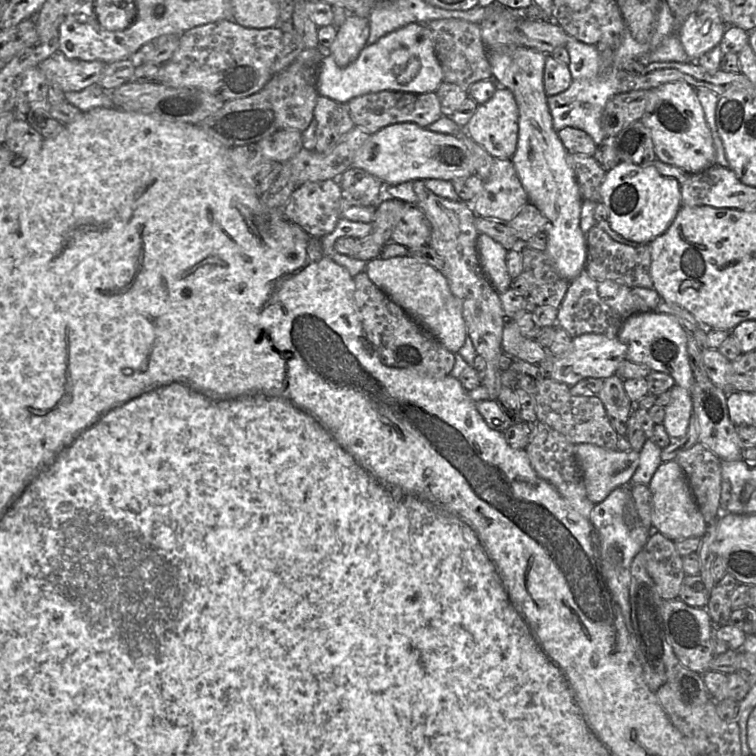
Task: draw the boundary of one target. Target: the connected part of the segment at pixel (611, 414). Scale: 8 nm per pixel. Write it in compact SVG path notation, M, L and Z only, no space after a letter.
M616 374L605 378L603 387L597 395L604 405L611 425L621 437L626 435L631 413L631 401L624 390L623 383L624 380Z

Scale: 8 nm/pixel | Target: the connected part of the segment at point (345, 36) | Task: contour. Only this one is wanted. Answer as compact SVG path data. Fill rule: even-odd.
M349 13L344 23L337 29L335 40L326 54L331 55L339 67L348 66L367 45L369 31L367 17Z

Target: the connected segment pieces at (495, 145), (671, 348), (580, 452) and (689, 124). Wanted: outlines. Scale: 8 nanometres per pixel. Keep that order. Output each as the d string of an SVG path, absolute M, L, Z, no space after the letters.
M497 86L493 96L483 104L478 104L474 115L464 131L493 158L511 159L518 141L518 107L513 94L505 87Z
M648 311L629 316L622 324L617 338L626 345L628 360L670 375L676 385L690 392L695 379L688 359L687 333L674 316Z
M581 443L575 445L575 455L587 497L597 504L616 488L629 484L638 467L640 452L609 450Z
M674 81L649 89L649 101L640 121L650 129L657 159L688 173L698 173L716 164L713 138L697 97L696 89L685 81Z

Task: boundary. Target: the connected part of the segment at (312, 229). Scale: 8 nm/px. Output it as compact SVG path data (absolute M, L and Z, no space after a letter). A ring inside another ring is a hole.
M334 179L307 182L296 187L282 213L310 236L321 238L331 233L341 218L342 197Z

